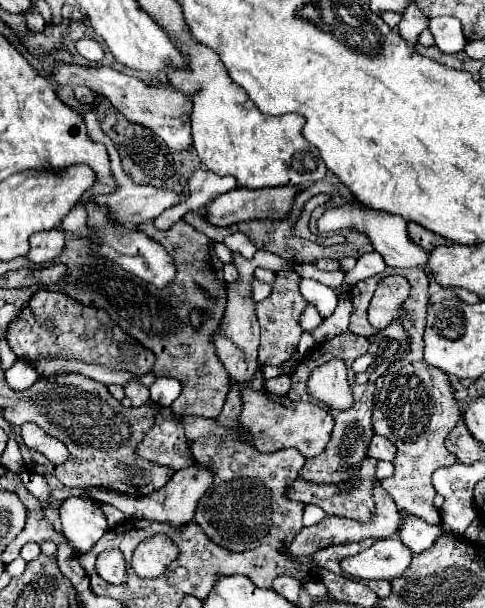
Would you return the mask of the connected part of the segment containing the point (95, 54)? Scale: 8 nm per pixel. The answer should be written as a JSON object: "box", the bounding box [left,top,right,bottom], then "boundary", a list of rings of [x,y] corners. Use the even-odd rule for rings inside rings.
{"box":[76,38,104,62],"boundary":[[[82,38],[82,40],[78,40],[78,42],[76,42],[76,50],[78,50],[86,60],[90,60],[90,62],[100,62],[102,56],[104,56],[102,46],[100,46],[96,40],[92,40],[92,38]]]}

